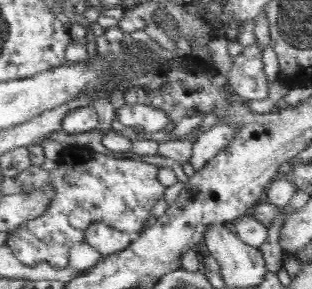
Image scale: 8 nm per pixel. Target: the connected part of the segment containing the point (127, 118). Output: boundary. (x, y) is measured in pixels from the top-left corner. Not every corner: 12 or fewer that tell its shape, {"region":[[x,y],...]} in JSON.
{"region":[[124,104],[121,124],[143,134],[162,131],[171,122],[151,105]]}

